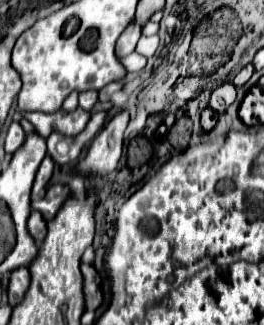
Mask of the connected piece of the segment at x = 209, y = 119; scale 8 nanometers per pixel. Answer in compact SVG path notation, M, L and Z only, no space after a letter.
M205 107L201 113L201 127L205 131L211 131L215 127L215 123L217 123L217 113L211 107Z

